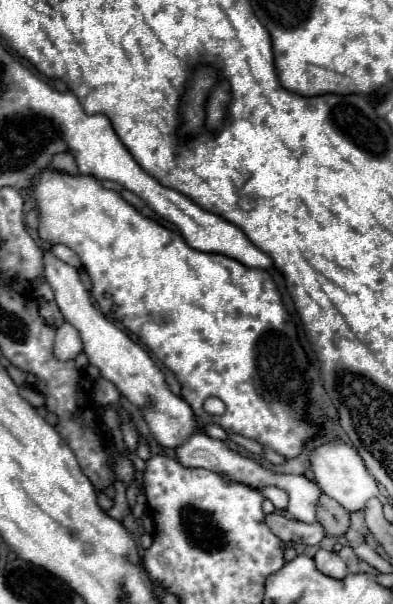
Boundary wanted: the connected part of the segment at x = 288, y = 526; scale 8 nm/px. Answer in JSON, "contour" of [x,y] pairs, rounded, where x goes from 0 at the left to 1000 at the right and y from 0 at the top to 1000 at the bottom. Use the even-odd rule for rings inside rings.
{"contour":[[[712,846],[677,853],[677,869],[692,876],[692,882],[738,899],[768,899],[768,902],[809,902],[824,892],[824,876],[809,866],[768,866],[723,856]]]}

